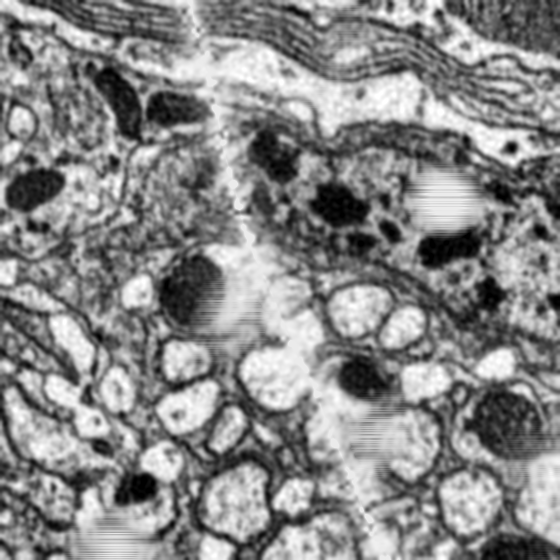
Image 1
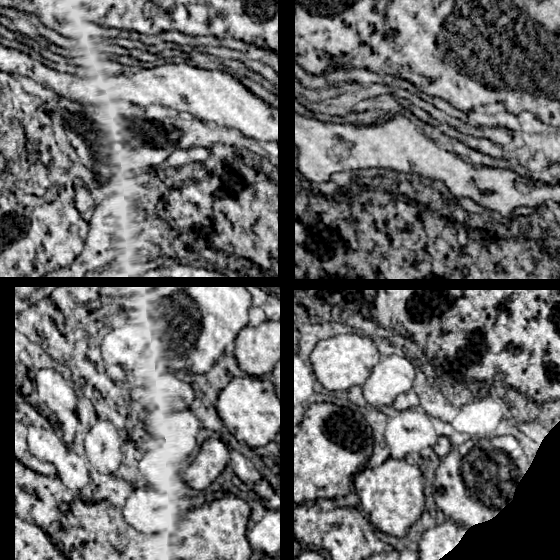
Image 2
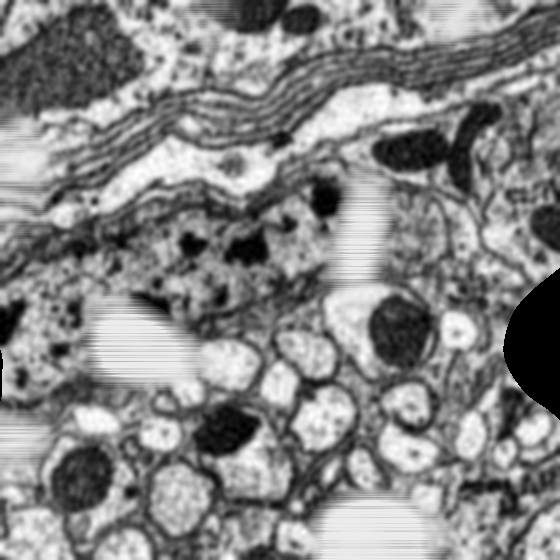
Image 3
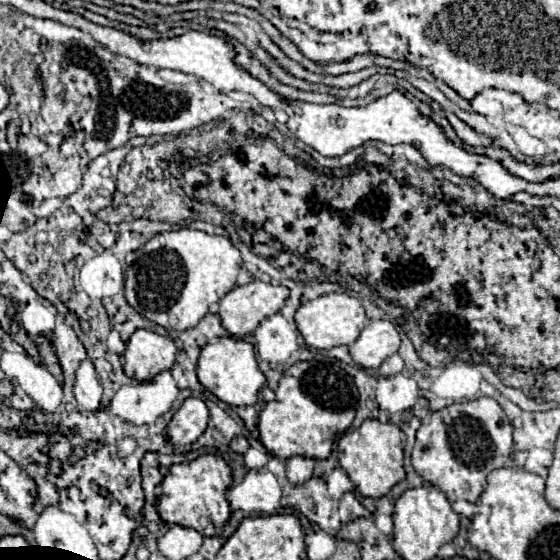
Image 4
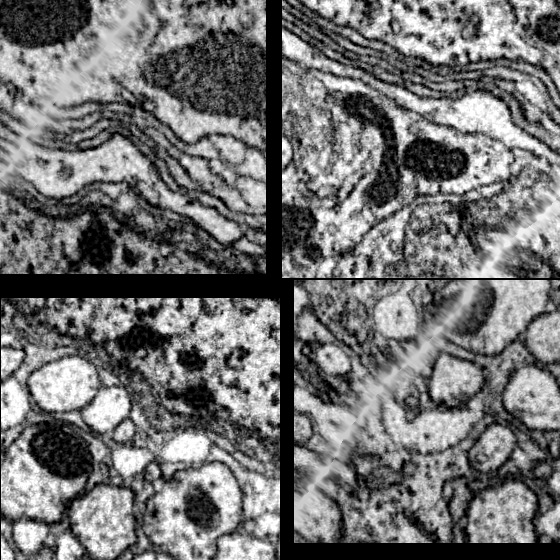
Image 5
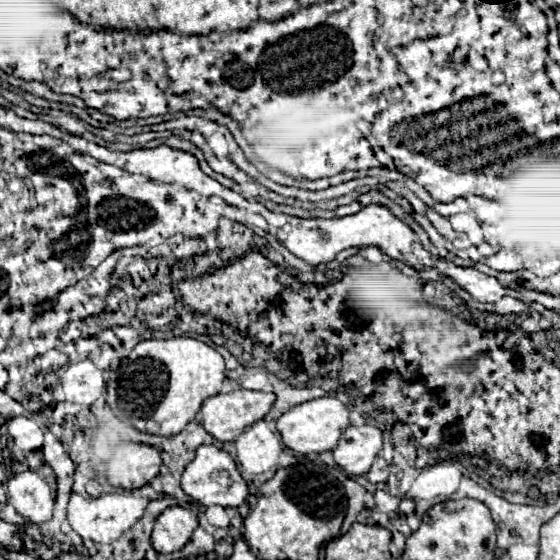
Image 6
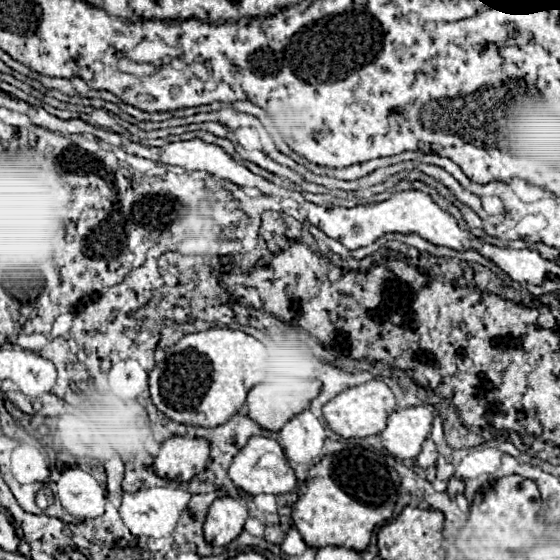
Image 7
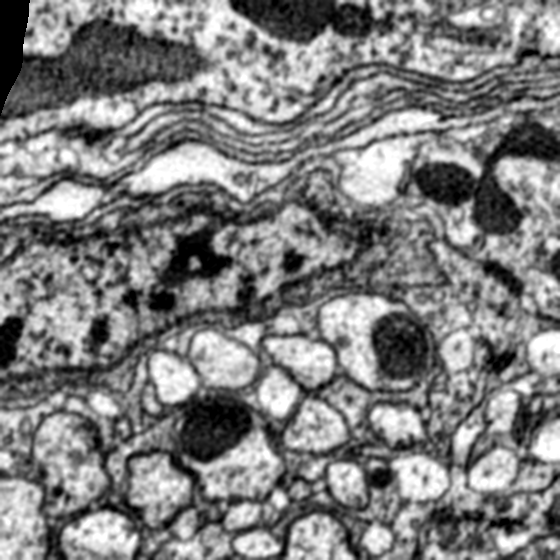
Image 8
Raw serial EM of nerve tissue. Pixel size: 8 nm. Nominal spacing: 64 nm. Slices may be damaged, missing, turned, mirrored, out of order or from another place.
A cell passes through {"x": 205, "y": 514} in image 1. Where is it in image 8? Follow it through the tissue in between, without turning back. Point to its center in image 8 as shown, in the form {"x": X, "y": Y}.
{"x": 317, "y": 553}

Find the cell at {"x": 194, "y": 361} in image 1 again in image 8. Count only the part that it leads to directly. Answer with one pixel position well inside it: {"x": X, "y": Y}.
{"x": 399, "y": 426}

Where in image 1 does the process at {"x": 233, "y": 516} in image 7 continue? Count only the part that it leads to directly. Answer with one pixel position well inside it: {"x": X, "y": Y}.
{"x": 233, "y": 423}

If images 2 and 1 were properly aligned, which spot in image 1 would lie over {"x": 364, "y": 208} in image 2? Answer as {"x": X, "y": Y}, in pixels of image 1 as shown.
{"x": 376, "y": 169}

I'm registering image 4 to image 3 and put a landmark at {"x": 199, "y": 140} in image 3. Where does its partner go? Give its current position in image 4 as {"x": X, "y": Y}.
{"x": 370, "y": 97}

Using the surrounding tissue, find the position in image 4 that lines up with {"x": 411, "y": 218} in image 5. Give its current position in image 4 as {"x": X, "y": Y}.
{"x": 125, "y": 164}

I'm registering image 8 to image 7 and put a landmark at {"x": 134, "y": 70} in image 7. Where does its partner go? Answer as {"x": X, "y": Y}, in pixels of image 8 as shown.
{"x": 476, "y": 39}

